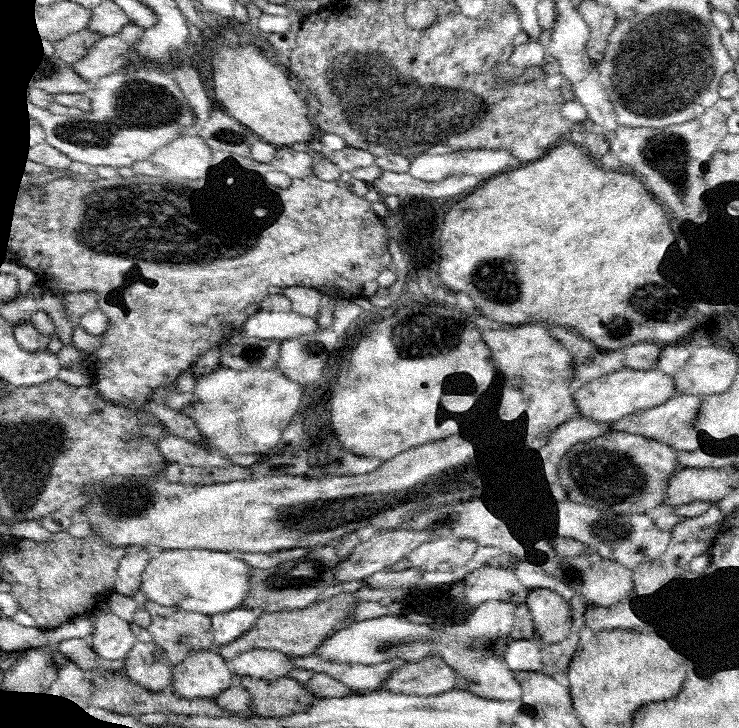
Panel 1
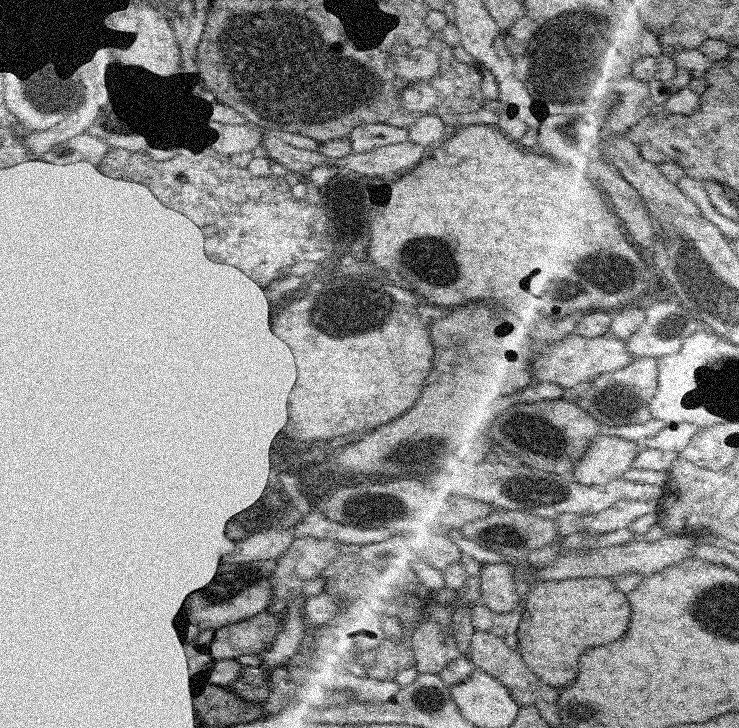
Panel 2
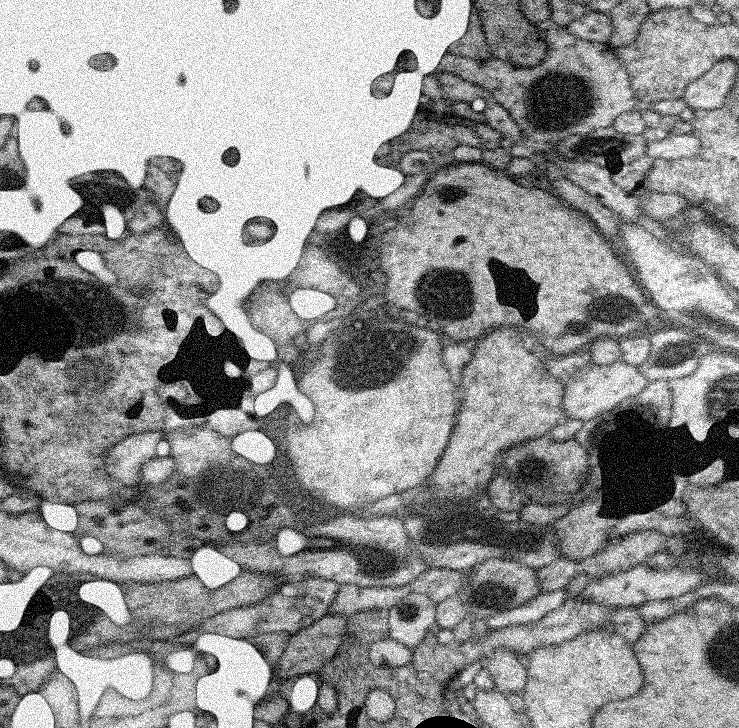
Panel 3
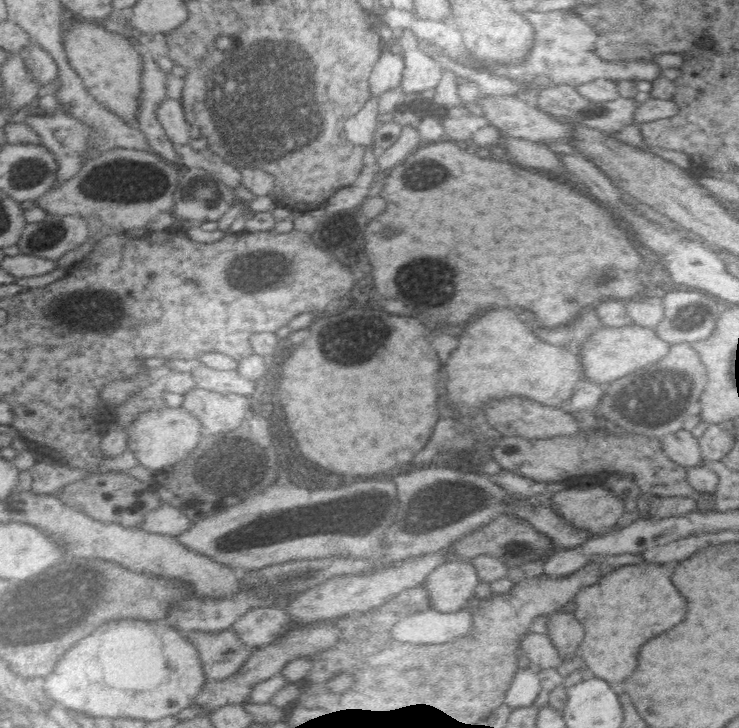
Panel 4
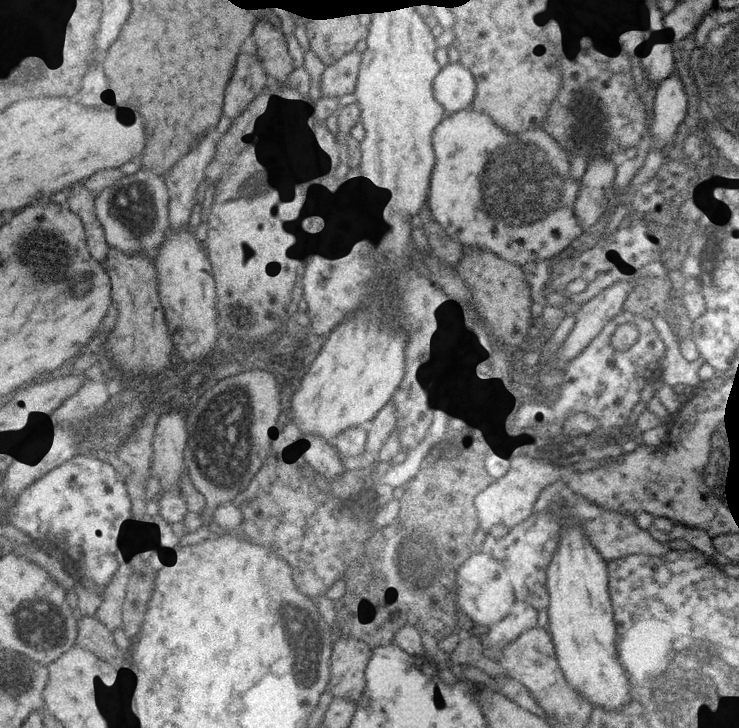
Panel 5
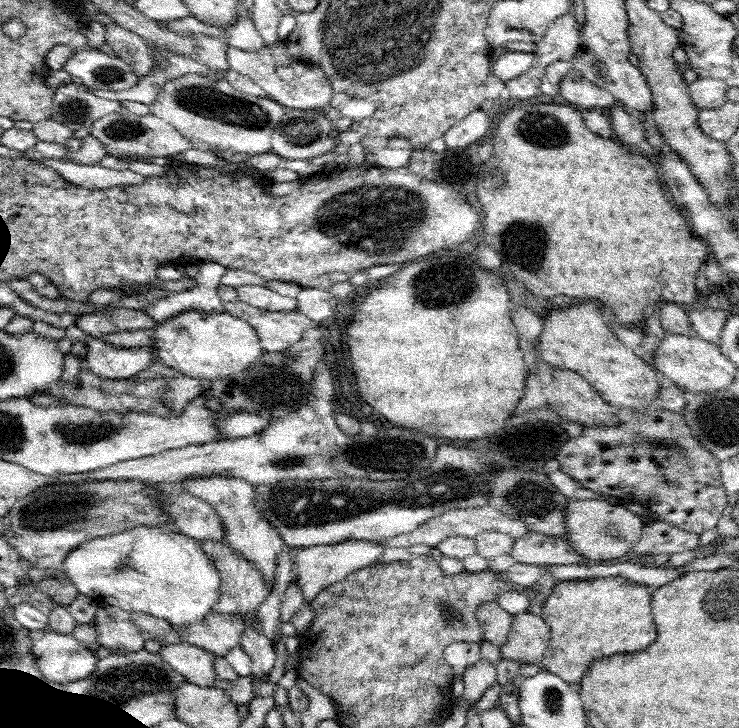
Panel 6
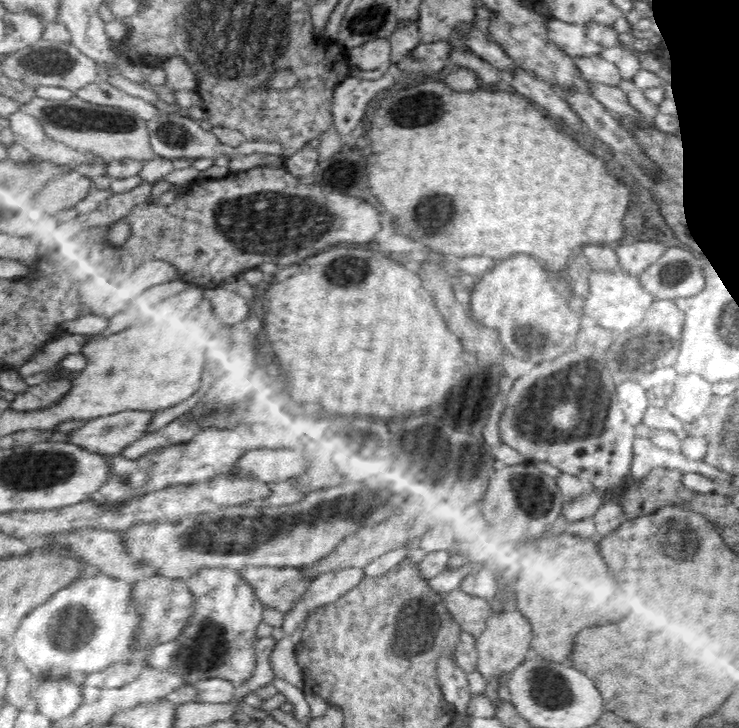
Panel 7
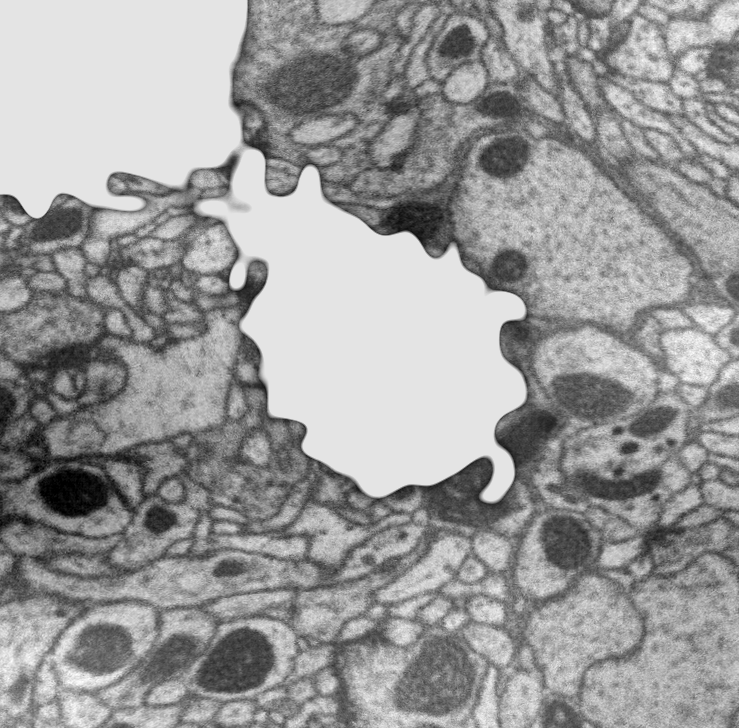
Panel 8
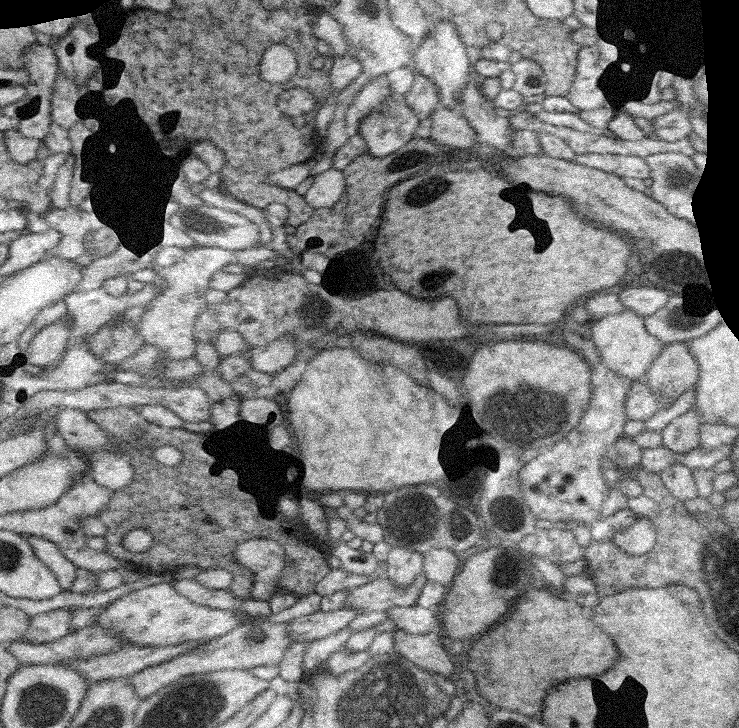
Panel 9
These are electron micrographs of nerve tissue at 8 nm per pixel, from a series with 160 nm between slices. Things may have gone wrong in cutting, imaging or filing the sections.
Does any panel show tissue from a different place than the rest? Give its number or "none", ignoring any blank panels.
5

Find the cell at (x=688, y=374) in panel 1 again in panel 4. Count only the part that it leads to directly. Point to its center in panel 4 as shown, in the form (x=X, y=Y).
(x=691, y=316)

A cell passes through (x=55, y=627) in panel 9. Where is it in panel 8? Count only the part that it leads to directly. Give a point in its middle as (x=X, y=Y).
(x=158, y=524)

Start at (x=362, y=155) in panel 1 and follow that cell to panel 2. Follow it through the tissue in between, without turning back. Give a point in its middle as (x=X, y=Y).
(x=231, y=141)

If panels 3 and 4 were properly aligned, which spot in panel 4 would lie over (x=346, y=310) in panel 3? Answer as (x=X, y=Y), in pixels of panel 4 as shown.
(x=320, y=300)

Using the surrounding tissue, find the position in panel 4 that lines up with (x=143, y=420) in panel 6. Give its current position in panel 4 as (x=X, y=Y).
(x=107, y=514)

